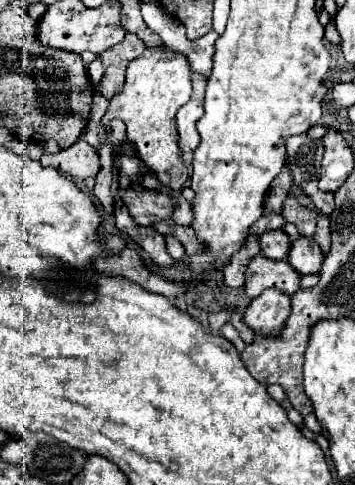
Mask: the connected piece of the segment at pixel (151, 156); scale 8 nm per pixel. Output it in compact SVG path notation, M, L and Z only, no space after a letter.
M146 49L138 59L134 59L126 69L126 85L122 91L110 99L108 111L102 117L102 125L110 129L112 119L122 119L126 123L126 139L134 145L138 157L152 169L156 179L170 189L170 197L178 203L174 209L178 225L192 223L190 203L182 197L182 189L188 179L188 167L180 155L178 131L176 131L176 113L190 101L190 63L184 55L172 51Z

